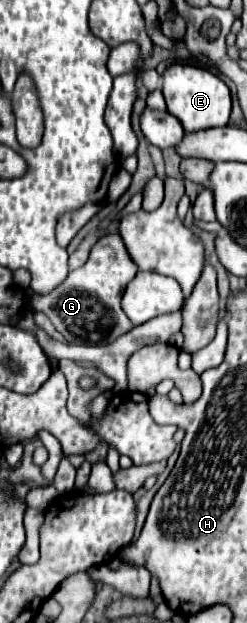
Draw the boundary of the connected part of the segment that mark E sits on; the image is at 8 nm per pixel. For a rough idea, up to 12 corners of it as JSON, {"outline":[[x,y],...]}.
{"outline":[[171,63],[167,111],[185,133],[225,127],[229,87],[207,69]]}

